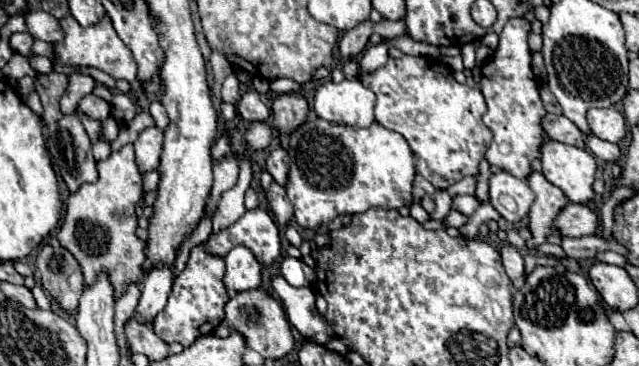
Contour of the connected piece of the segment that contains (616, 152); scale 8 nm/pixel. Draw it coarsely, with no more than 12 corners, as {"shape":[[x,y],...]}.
{"shape":[[588,134],[586,146],[596,158],[620,160],[620,148]]}

